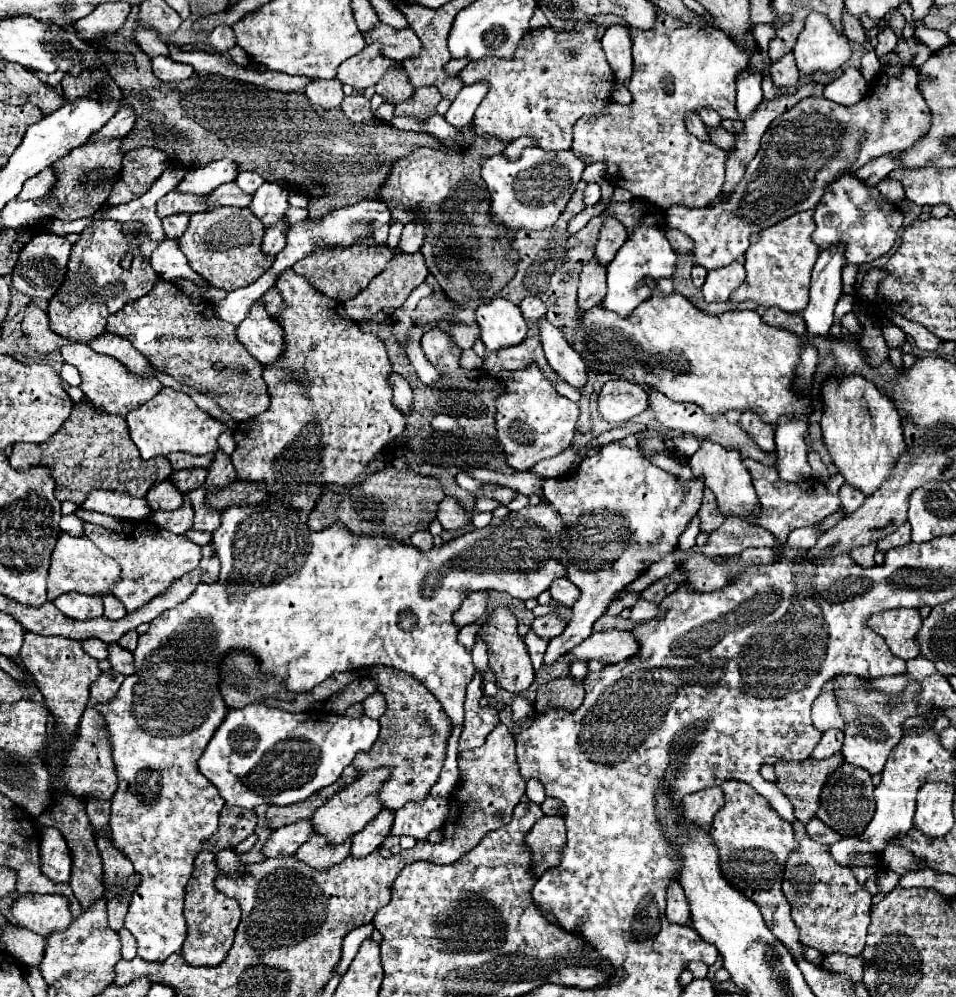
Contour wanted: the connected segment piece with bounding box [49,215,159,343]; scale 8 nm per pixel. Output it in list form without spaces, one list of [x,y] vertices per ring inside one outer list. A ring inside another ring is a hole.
[[[93,217],[93,223],[79,233],[81,239],[73,243],[65,281],[49,301],[51,327],[55,333],[67,337],[73,343],[93,341],[97,333],[105,331],[105,321],[111,313],[117,313],[127,301],[147,295],[159,281],[157,273],[149,265],[149,259],[139,251],[137,245],[131,245],[125,239],[121,225],[123,223],[109,221],[107,217]],[[127,251],[133,253],[131,269],[123,269],[119,265]]]

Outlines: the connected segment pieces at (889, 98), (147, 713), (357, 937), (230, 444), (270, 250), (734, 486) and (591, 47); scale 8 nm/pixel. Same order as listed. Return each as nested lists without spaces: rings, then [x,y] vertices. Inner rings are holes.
[[[905,66],[903,75],[899,79],[881,75],[873,85],[873,91],[851,107],[833,103],[825,97],[803,99],[799,105],[783,113],[783,117],[777,117],[775,125],[767,129],[757,155],[747,165],[747,171],[733,193],[721,195],[719,203],[701,209],[673,205],[665,211],[665,227],[681,231],[693,241],[691,253],[697,265],[705,269],[719,269],[723,265],[729,265],[747,251],[747,239],[751,233],[759,233],[799,211],[815,209],[827,185],[835,181],[835,175],[839,175],[843,169],[855,171],[881,153],[901,153],[907,147],[911,149],[915,141],[921,139],[931,127],[929,108],[917,90],[917,83],[918,75],[915,68]]]
[[[257,503],[257,505],[233,505],[221,511],[221,525],[219,529],[213,533],[213,545],[215,545],[215,555],[219,555],[221,561],[221,575],[219,581],[213,585],[199,585],[191,597],[183,603],[179,603],[173,609],[167,609],[165,613],[161,613],[159,617],[155,617],[155,621],[149,623],[149,631],[145,635],[139,637],[137,649],[135,649],[135,675],[127,677],[121,685],[121,689],[117,691],[117,695],[105,703],[105,705],[97,705],[95,709],[99,709],[101,717],[103,717],[103,725],[107,729],[107,737],[109,737],[109,745],[113,751],[113,763],[115,763],[115,771],[117,771],[117,793],[111,799],[111,837],[117,849],[121,849],[129,861],[135,865],[135,871],[141,875],[141,885],[139,889],[133,893],[131,903],[129,903],[129,911],[125,917],[125,927],[131,931],[131,935],[137,941],[137,955],[145,961],[153,961],[153,963],[163,963],[169,955],[179,953],[187,935],[187,927],[185,927],[185,917],[183,917],[183,899],[185,899],[185,885],[193,873],[193,861],[197,857],[197,853],[201,851],[203,841],[207,841],[209,835],[213,835],[217,831],[217,823],[219,823],[219,811],[225,805],[223,797],[219,795],[219,791],[215,789],[215,785],[211,785],[211,781],[207,781],[207,777],[203,777],[197,769],[197,761],[203,755],[203,749],[207,747],[209,739],[213,737],[213,731],[219,727],[219,723],[223,721],[223,717],[227,715],[227,705],[219,693],[219,679],[217,679],[217,665],[221,663],[223,655],[227,649],[231,647],[247,647],[249,651],[253,651],[257,655],[257,661],[261,665],[261,673],[267,677],[271,673],[279,675],[289,691],[295,693],[303,693],[303,691],[311,691],[317,683],[325,681],[327,677],[331,677],[337,671],[351,671],[351,669],[363,669],[363,667],[373,667],[373,665],[387,665],[399,671],[409,673],[411,677],[415,677],[417,681],[421,681],[443,705],[447,717],[451,719],[451,729],[461,727],[463,725],[463,701],[465,701],[465,689],[469,685],[469,681],[475,675],[475,665],[471,661],[469,651],[457,643],[457,633],[459,627],[453,623],[453,613],[461,607],[463,599],[473,593],[473,591],[481,591],[481,589],[497,589],[497,591],[505,591],[511,597],[517,597],[521,601],[525,599],[533,599],[537,597],[541,591],[547,591],[551,581],[557,577],[565,577],[563,565],[559,565],[557,557],[561,553],[559,547],[559,529],[563,529],[563,521],[559,521],[559,515],[555,513],[555,509],[551,509],[551,505],[527,505],[521,511],[515,513],[507,513],[503,519],[493,519],[487,527],[483,529],[475,529],[469,531],[465,535],[459,535],[443,545],[433,545],[429,551],[419,551],[413,545],[389,539],[389,537],[361,537],[351,533],[345,525],[337,523],[331,527],[325,527],[321,531],[311,531],[305,523],[305,513],[297,511],[297,509],[289,509],[285,505],[277,505],[277,503]]]
[[[369,923],[369,925],[361,925],[361,927],[353,929],[351,933],[347,933],[347,937],[343,939],[343,957],[341,957],[341,961],[339,961],[337,975],[343,975],[343,973],[349,969],[355,953],[359,951],[359,945],[361,945],[365,939],[371,937],[373,929],[375,929],[373,923]]]
[[[224,431],[223,433],[221,433],[217,441],[219,449],[222,450],[225,454],[231,455],[235,450],[236,444],[232,431]]]
[[[275,223],[267,229],[265,239],[263,239],[263,253],[265,255],[277,255],[283,247],[285,247],[285,231],[287,231],[287,223]]]
[[[703,439],[697,453],[689,459],[689,466],[695,477],[697,473],[703,473],[705,487],[709,487],[717,495],[719,509],[727,517],[743,517],[743,519],[747,519],[749,523],[755,525],[757,495],[755,495],[755,489],[751,485],[751,475],[743,467],[743,459],[739,455],[739,449],[723,447],[723,445],[713,443],[711,439]]]
[[[593,23],[583,25],[575,33],[555,33],[551,27],[527,31],[511,59],[487,55],[479,61],[471,61],[459,73],[463,83],[489,83],[477,119],[473,119],[475,133],[479,137],[499,137],[501,141],[529,135],[541,149],[555,153],[571,149],[571,133],[577,119],[601,113],[611,103],[615,85],[615,77],[607,67],[595,33],[597,27]],[[567,47],[575,49],[575,57],[567,57]]]

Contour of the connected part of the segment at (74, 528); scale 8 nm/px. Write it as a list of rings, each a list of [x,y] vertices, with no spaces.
[[[63,515],[59,527],[61,527],[63,533],[69,533],[73,537],[81,537],[83,535],[83,521],[77,515]]]

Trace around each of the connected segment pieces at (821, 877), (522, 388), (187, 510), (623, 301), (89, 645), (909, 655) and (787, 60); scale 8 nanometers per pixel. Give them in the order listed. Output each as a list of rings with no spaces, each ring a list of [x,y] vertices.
[[[793,821],[793,833],[797,839],[797,851],[787,857],[787,865],[785,865],[785,873],[783,873],[783,893],[791,905],[791,917],[801,931],[803,943],[807,947],[815,947],[823,955],[835,953],[835,951],[847,953],[847,955],[859,955],[865,947],[865,935],[867,935],[873,895],[867,891],[865,885],[861,885],[855,879],[855,875],[849,867],[839,865],[829,855],[829,845],[821,845],[807,835],[805,825],[801,821]]]
[[[531,363],[523,371],[515,371],[505,381],[505,393],[495,399],[495,427],[497,437],[503,445],[507,463],[515,471],[529,471],[539,461],[555,457],[567,449],[575,435],[575,423],[579,417],[577,403],[561,397],[555,385],[543,377],[537,363]]]
[[[183,501],[183,505],[179,509],[155,511],[151,519],[155,525],[159,525],[171,533],[185,533],[193,525],[193,507],[189,501]]]
[[[641,225],[635,227],[629,239],[621,245],[617,251],[615,259],[607,267],[607,295],[603,299],[605,309],[615,311],[621,317],[627,317],[639,303],[643,303],[649,297],[649,287],[645,287],[641,281],[643,279],[653,279],[659,281],[663,277],[673,277],[675,271],[675,253],[659,227],[651,225]]]
[[[87,639],[87,641],[81,641],[83,643],[83,649],[85,653],[89,653],[91,657],[95,659],[107,659],[109,657],[109,645],[103,643],[103,641],[95,641],[95,639]]]
[[[891,609],[875,613],[867,619],[867,625],[887,641],[897,657],[907,661],[919,655],[915,633],[921,629],[921,621],[917,609]]]
[[[787,53],[781,59],[773,61],[771,75],[773,75],[775,87],[795,87],[797,85],[799,71],[795,67],[795,59],[791,57],[791,53]]]

